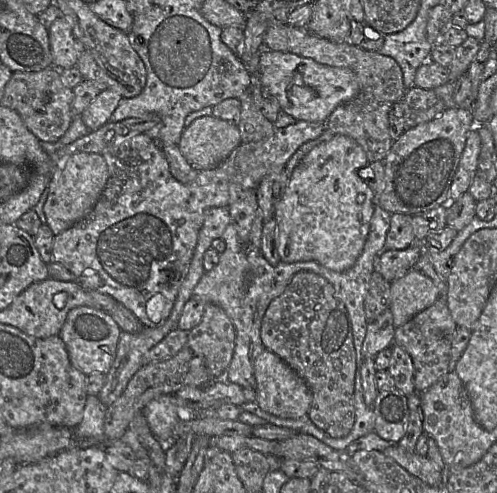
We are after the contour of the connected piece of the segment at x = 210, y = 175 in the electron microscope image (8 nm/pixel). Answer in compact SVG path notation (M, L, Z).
M307 121L277 128L272 136L264 140L241 143L218 166L198 170L197 177L189 184L179 182L172 175L162 147L151 133L142 133L113 145L101 154L109 172L101 197L83 219L55 236L53 262L68 269L86 289L108 294L123 304L144 327L159 327L169 317L187 275L205 212L212 207L228 208L230 185L233 183L242 189L256 191L264 176L283 171L302 144L317 139L325 130L326 123Z

